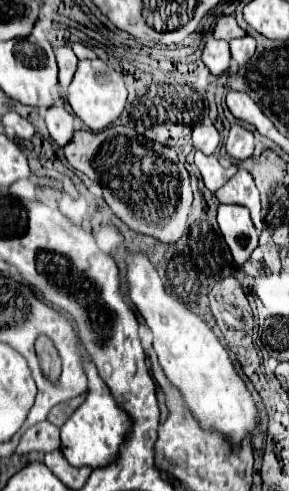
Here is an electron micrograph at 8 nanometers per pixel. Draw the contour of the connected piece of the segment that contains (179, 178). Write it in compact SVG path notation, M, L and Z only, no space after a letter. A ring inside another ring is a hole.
M125 125L107 127L101 133L93 131L75 131L73 141L65 147L67 161L89 179L97 181L103 187L103 197L111 211L133 231L151 235L163 243L175 243L187 229L187 217L191 211L193 191L189 185L189 173L183 163L177 159L177 153L157 141L151 141L139 135L135 129Z

